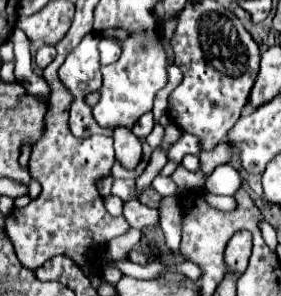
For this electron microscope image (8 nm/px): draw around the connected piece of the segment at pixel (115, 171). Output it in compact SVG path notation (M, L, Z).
M115 160L115 164L113 164L113 168L111 168L111 176L115 176L115 178L137 178L140 176L142 172L145 170L148 162L142 160L137 164L137 168L133 168L133 170L129 170L129 168L125 168L125 166L121 166L117 160Z

